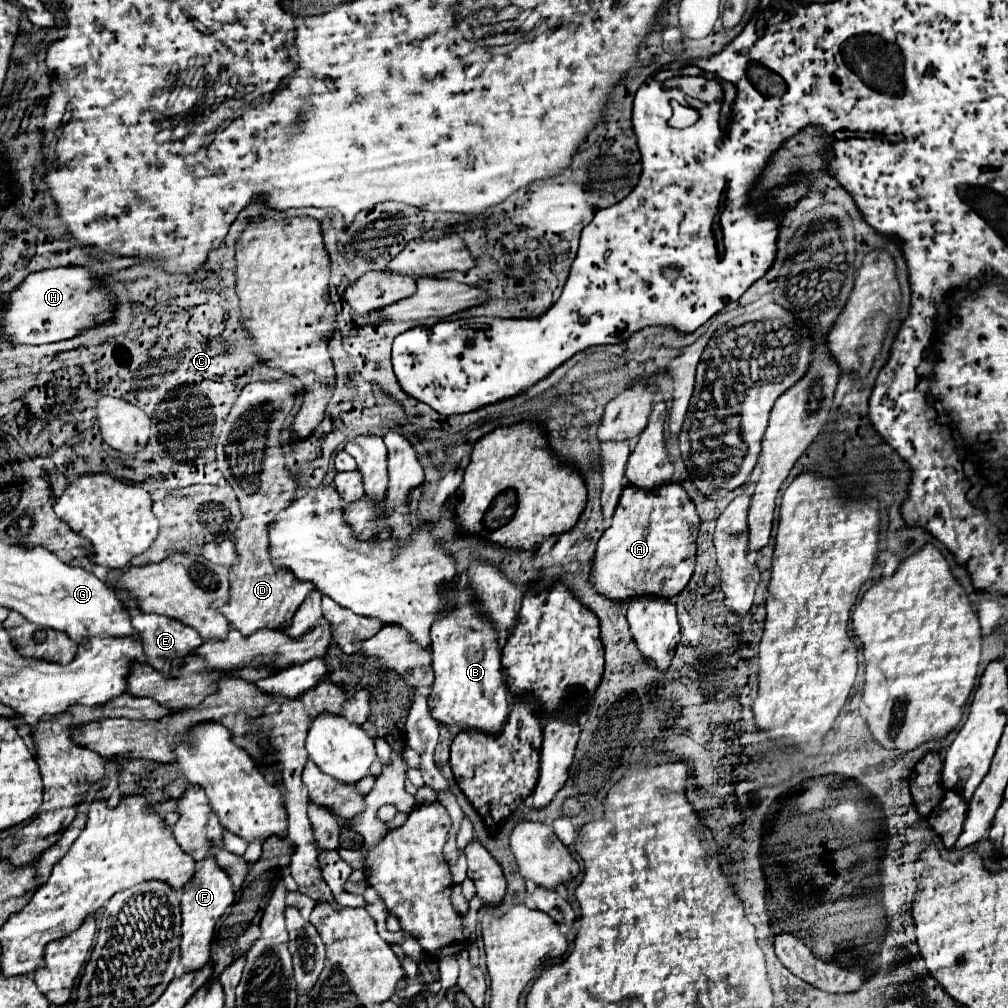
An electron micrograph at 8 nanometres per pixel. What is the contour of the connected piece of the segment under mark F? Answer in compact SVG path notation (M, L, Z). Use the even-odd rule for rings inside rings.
M211 845L209 855L201 861L201 867L195 871L191 881L183 887L181 895L181 913L183 913L183 933L181 933L181 961L185 971L195 971L203 967L211 957L211 939L215 923L225 913L225 909L235 901L233 883L223 867L215 861L215 845Z

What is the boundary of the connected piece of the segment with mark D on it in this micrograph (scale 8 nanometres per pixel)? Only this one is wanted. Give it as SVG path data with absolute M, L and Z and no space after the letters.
M219 435L215 453L221 473L239 499L243 515L235 535L239 559L229 573L231 599L221 607L221 613L241 635L251 635L251 631L257 629L279 629L291 621L291 615L295 615L307 593L315 589L313 583L299 581L291 571L275 569L271 563L271 519L295 501L299 483L293 475L279 475L279 443L273 441L273 435Z

